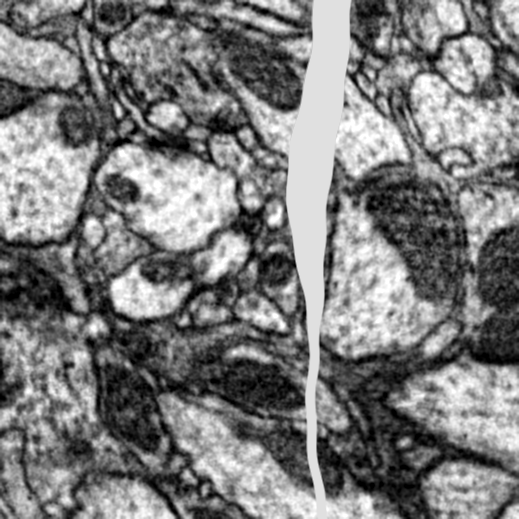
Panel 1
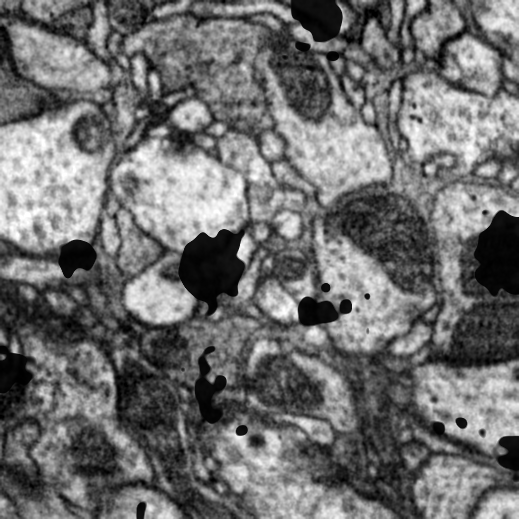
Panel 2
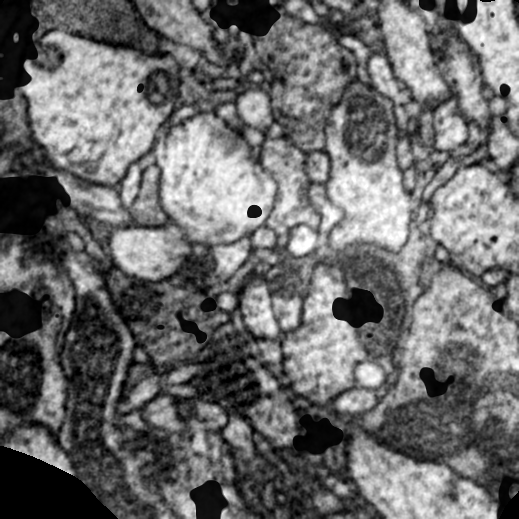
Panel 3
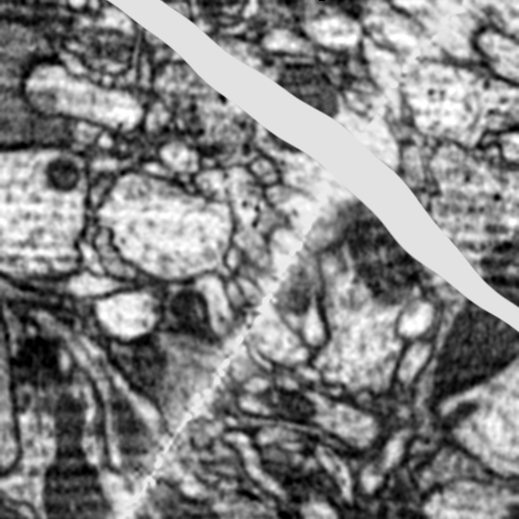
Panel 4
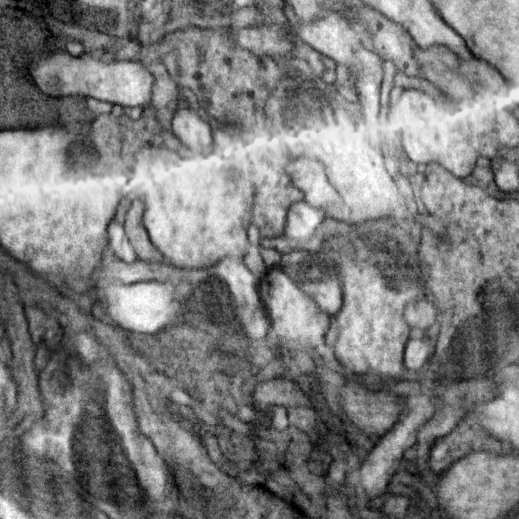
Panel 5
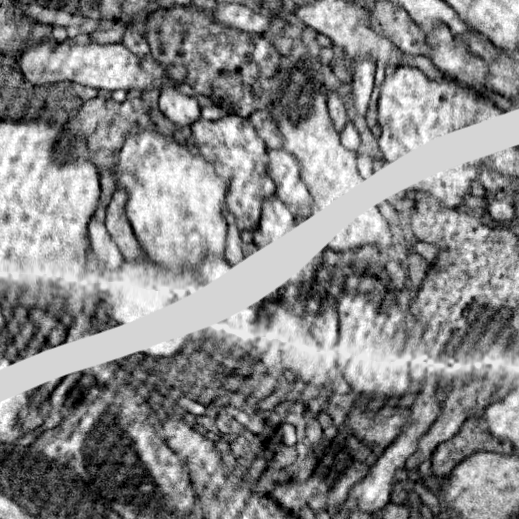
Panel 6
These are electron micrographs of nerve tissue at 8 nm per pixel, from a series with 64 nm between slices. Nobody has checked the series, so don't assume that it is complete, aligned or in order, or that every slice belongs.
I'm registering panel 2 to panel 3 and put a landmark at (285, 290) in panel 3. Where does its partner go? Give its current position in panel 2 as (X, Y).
(297, 272)

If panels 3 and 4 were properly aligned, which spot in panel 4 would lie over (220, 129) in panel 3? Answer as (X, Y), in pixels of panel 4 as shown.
(148, 181)

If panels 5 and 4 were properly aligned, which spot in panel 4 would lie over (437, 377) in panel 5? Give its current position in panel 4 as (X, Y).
(431, 387)

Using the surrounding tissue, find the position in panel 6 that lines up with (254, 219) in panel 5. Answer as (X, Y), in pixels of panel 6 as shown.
(232, 206)

